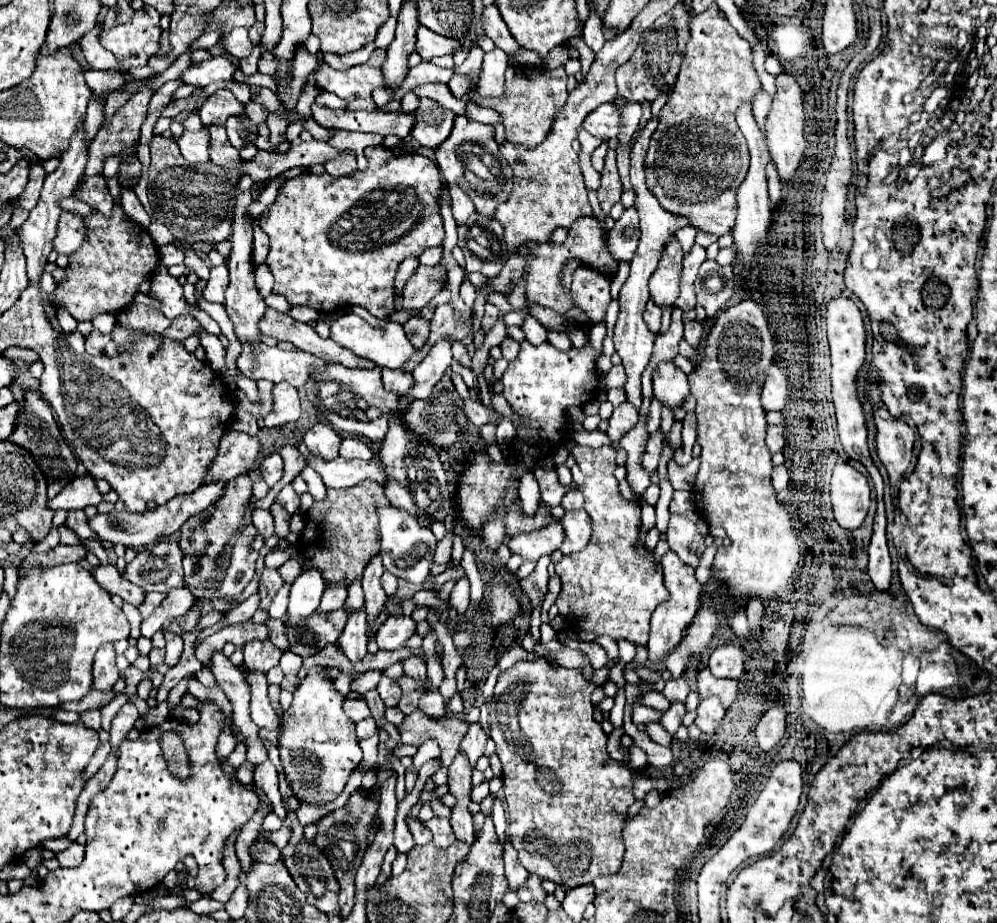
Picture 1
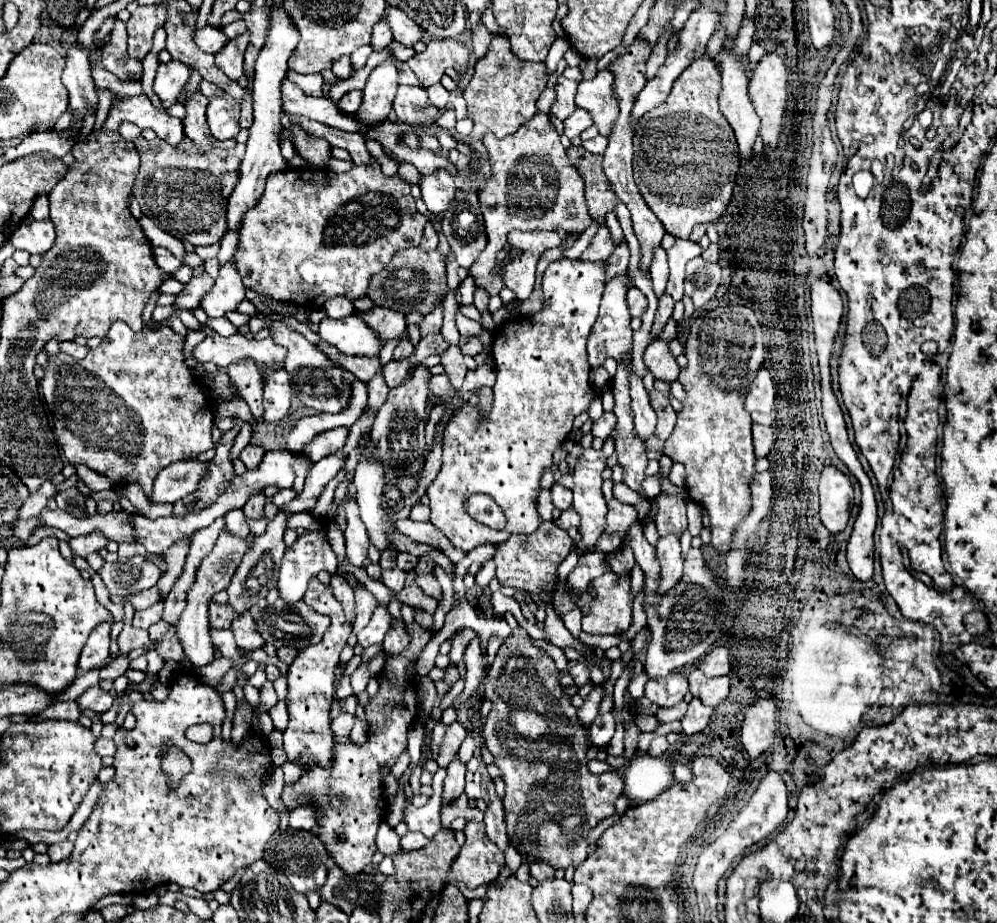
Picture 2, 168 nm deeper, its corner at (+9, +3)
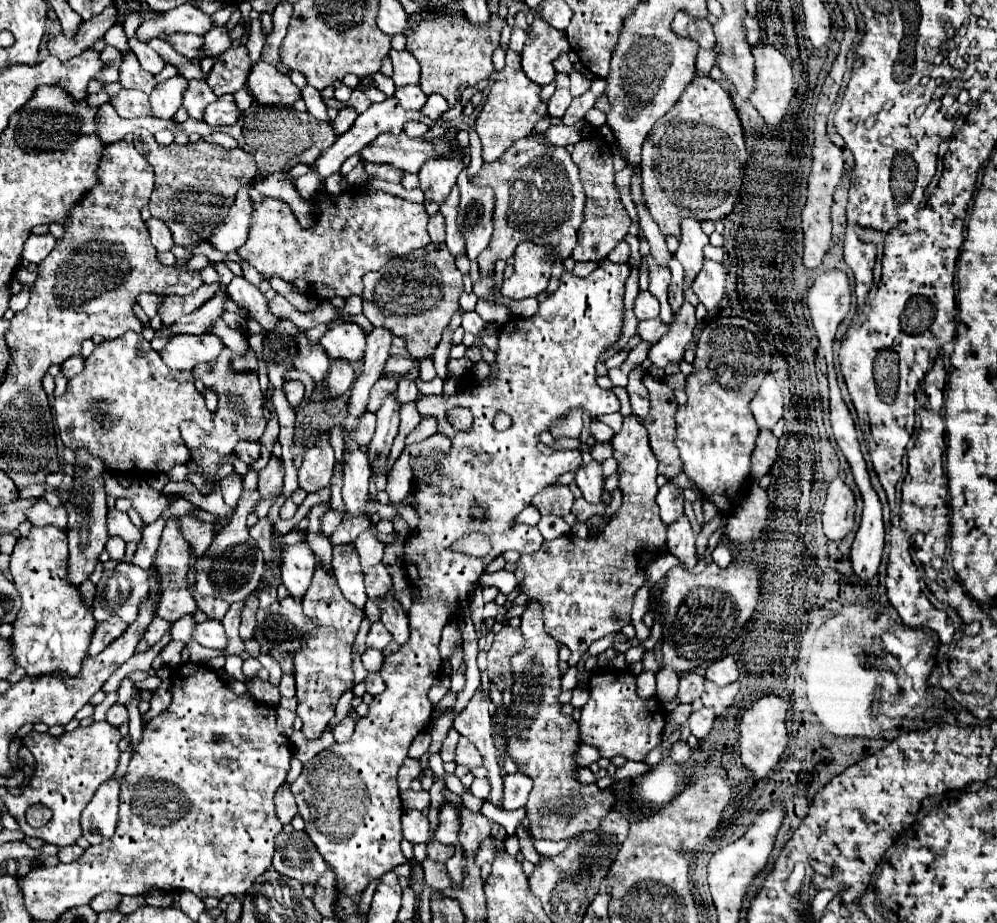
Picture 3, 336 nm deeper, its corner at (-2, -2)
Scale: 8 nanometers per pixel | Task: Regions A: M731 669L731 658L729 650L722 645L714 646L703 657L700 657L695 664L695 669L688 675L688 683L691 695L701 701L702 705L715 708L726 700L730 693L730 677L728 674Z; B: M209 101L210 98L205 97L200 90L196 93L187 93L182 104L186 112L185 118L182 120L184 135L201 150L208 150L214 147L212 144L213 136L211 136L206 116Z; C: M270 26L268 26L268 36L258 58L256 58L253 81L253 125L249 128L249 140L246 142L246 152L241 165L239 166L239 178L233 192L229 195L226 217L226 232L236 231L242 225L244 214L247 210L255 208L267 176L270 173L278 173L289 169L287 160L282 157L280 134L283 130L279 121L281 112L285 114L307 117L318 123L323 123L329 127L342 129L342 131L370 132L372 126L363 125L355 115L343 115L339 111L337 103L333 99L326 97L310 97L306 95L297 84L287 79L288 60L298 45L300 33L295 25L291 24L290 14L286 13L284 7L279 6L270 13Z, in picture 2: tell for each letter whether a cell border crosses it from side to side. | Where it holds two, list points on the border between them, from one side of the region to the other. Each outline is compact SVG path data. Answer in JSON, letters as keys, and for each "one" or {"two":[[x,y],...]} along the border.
{"A":{"two":[[695,667],[709,677],[727,676]]},"B":"one","C":{"two":[[286,78],[281,82],[281,107],[283,111]]}}

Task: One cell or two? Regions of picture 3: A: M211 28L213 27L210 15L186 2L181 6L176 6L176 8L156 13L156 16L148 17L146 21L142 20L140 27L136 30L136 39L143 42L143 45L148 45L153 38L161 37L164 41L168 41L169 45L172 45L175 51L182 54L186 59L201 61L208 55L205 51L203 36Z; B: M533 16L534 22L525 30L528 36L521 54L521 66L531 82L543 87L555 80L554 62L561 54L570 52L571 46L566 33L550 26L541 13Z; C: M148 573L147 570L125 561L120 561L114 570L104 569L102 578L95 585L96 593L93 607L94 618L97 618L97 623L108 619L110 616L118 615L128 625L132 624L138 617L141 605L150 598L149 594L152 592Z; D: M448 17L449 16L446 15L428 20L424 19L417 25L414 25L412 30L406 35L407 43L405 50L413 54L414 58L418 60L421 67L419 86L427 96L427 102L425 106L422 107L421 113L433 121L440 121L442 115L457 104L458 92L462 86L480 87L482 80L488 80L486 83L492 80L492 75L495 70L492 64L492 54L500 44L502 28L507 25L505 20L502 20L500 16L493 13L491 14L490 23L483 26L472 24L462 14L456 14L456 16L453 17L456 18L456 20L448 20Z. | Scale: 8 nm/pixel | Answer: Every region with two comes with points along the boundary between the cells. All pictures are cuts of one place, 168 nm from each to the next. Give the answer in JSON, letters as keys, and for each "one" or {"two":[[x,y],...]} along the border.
{"A":{"two":[[160,36],[162,34],[168,36],[173,33],[188,32],[199,34],[202,37]]},"B":"one","C":"one","D":{"two":[[427,97],[430,94],[439,93],[451,106]]}}

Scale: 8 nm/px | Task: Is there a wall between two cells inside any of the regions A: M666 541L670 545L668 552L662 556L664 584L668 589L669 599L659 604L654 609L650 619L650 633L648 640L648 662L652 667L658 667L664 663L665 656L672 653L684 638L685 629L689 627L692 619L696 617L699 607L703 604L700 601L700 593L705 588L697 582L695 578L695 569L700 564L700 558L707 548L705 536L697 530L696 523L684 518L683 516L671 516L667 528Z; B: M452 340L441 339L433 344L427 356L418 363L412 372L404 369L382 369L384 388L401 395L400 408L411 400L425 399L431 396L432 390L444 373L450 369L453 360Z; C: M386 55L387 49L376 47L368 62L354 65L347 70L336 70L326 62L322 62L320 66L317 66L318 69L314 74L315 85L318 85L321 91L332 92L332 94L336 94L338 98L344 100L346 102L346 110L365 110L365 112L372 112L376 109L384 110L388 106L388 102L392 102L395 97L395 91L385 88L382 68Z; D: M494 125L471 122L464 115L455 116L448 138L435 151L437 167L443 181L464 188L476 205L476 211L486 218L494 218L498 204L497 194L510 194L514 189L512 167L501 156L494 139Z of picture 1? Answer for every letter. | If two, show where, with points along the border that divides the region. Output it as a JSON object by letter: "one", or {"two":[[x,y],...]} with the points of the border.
{"A":{"two":[[669,550],[673,551],[679,559],[694,569]]},"B":{"two":[[412,372],[415,383],[406,393],[401,395]]},"C":{"two":[[384,87],[379,86],[371,93],[371,99],[377,108]]},"D":"one"}

